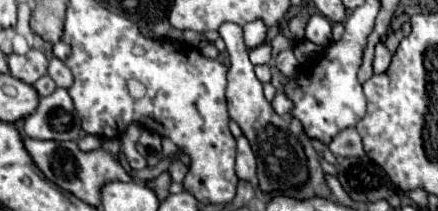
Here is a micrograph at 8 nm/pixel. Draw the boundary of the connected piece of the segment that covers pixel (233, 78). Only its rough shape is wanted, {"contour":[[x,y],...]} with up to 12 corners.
{"contour":[[223,23],[227,109],[257,157],[263,191],[307,179],[307,159],[263,97],[243,27]]}

